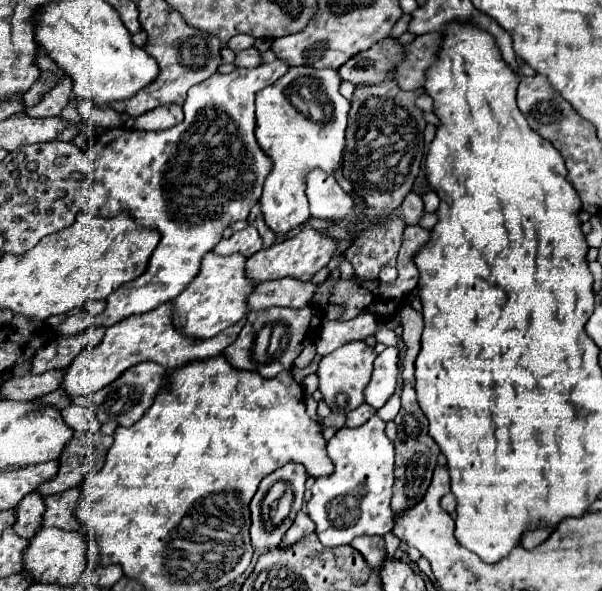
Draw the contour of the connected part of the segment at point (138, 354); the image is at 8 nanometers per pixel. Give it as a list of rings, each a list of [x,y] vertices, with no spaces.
[[[164,304],[148,314],[138,314],[130,316],[114,326],[110,326],[104,334],[104,340],[94,346],[86,348],[80,352],[80,356],[74,358],[72,366],[64,370],[62,376],[62,388],[70,398],[76,396],[92,396],[110,382],[114,382],[124,370],[140,364],[140,362],[154,362],[160,364],[166,370],[176,370],[182,368],[184,364],[196,360],[204,360],[210,356],[218,356],[226,346],[230,346],[247,321],[245,316],[235,325],[226,328],[212,340],[190,340],[182,336],[174,326],[172,326],[172,304]]]

